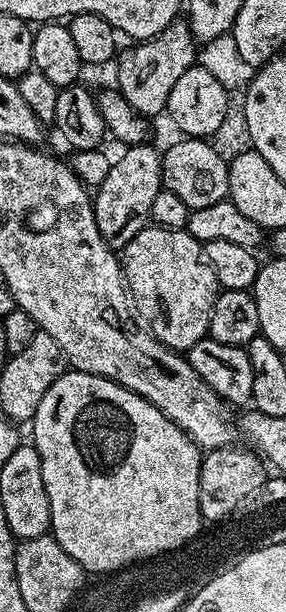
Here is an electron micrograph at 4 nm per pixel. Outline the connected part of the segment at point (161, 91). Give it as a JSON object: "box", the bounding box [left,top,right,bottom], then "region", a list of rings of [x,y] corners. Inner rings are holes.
{"box":[117,20,197,116],"region":[[[176,20],[169,23],[157,36],[144,38],[132,50],[127,50],[118,55],[119,82],[117,89],[123,93],[125,100],[133,104],[139,114],[152,116],[162,115],[167,108],[169,92],[173,92],[173,84],[185,76],[190,66],[197,62],[197,43],[191,34],[191,28],[186,21]]]}

